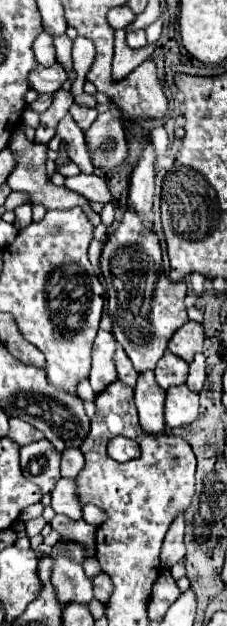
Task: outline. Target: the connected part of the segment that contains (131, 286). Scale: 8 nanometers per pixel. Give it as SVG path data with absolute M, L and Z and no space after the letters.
M134 209L124 213L120 227L106 239L100 269L106 281L108 313L116 341L124 347L138 373L154 369L164 355L170 337L188 321L184 305L186 283L166 279L160 239L152 227L142 225L142 219Z

